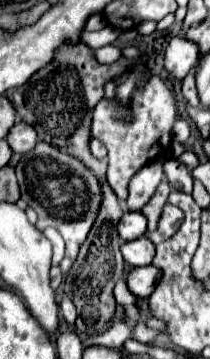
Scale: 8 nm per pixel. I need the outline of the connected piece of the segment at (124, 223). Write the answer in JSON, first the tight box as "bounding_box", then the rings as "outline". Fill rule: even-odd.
{"bounding_box":[117,212,147,242],"outline":[[[125,212],[117,224],[117,232],[125,242],[135,240],[147,232],[147,220],[141,212]]]}

